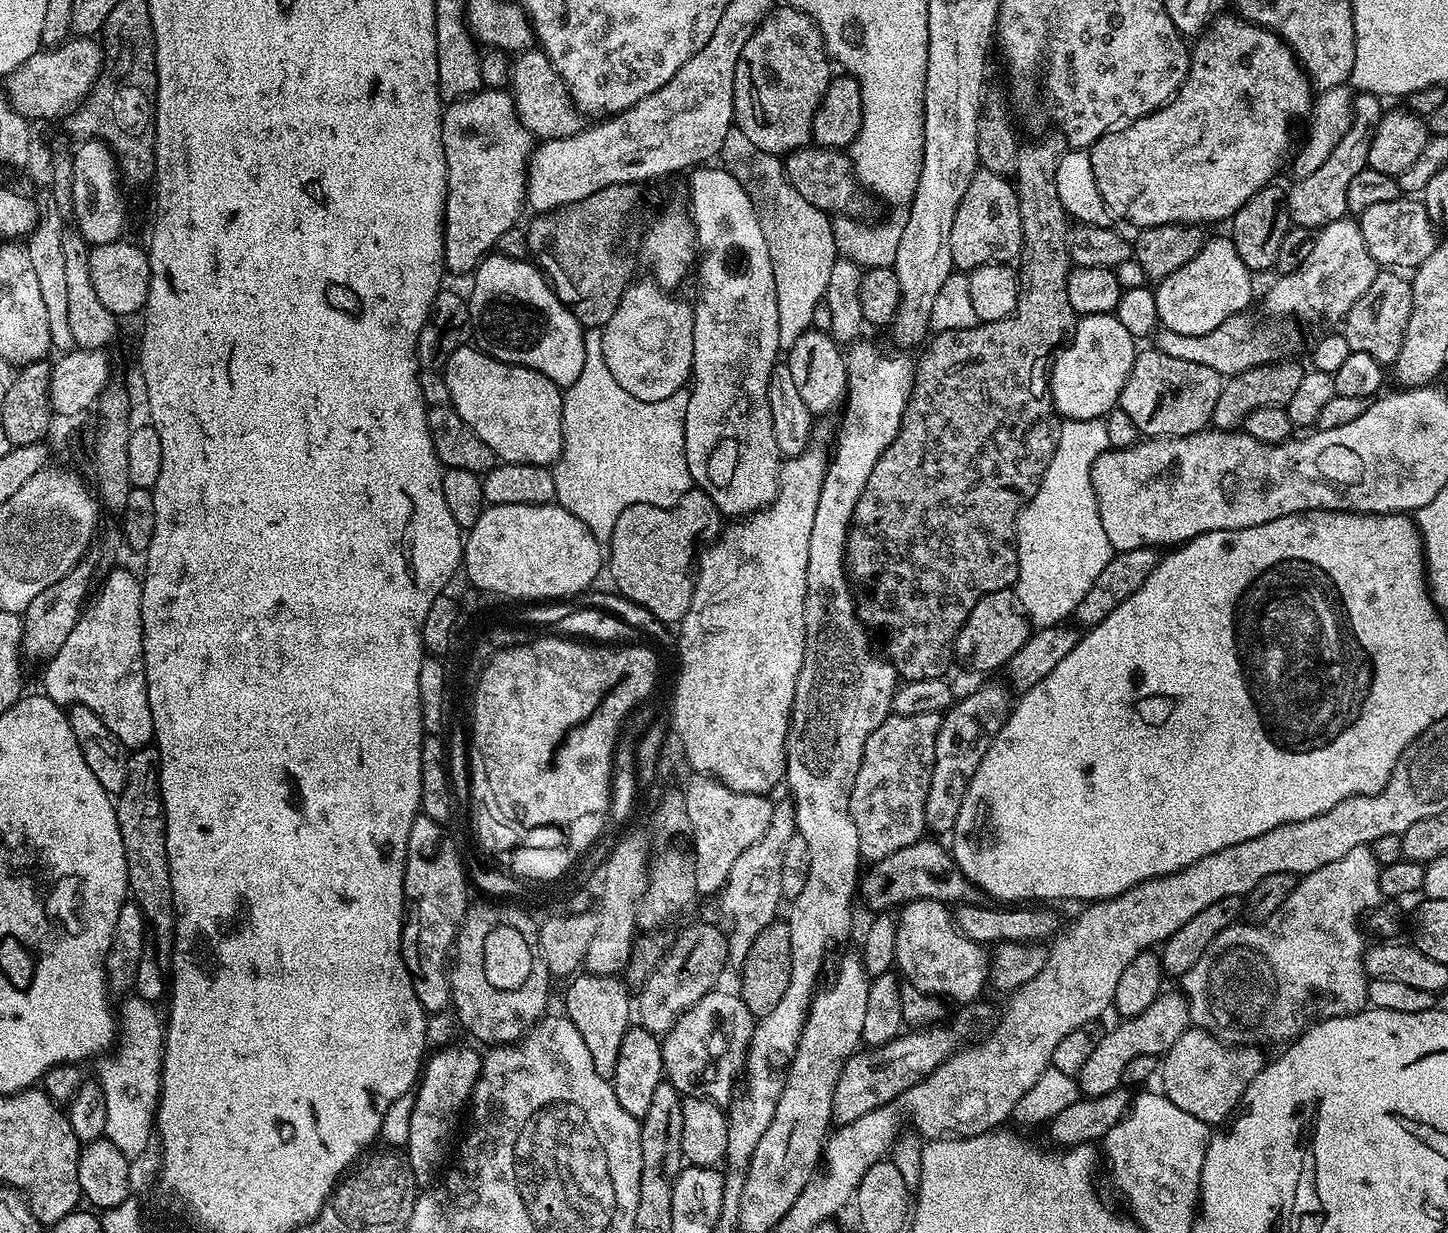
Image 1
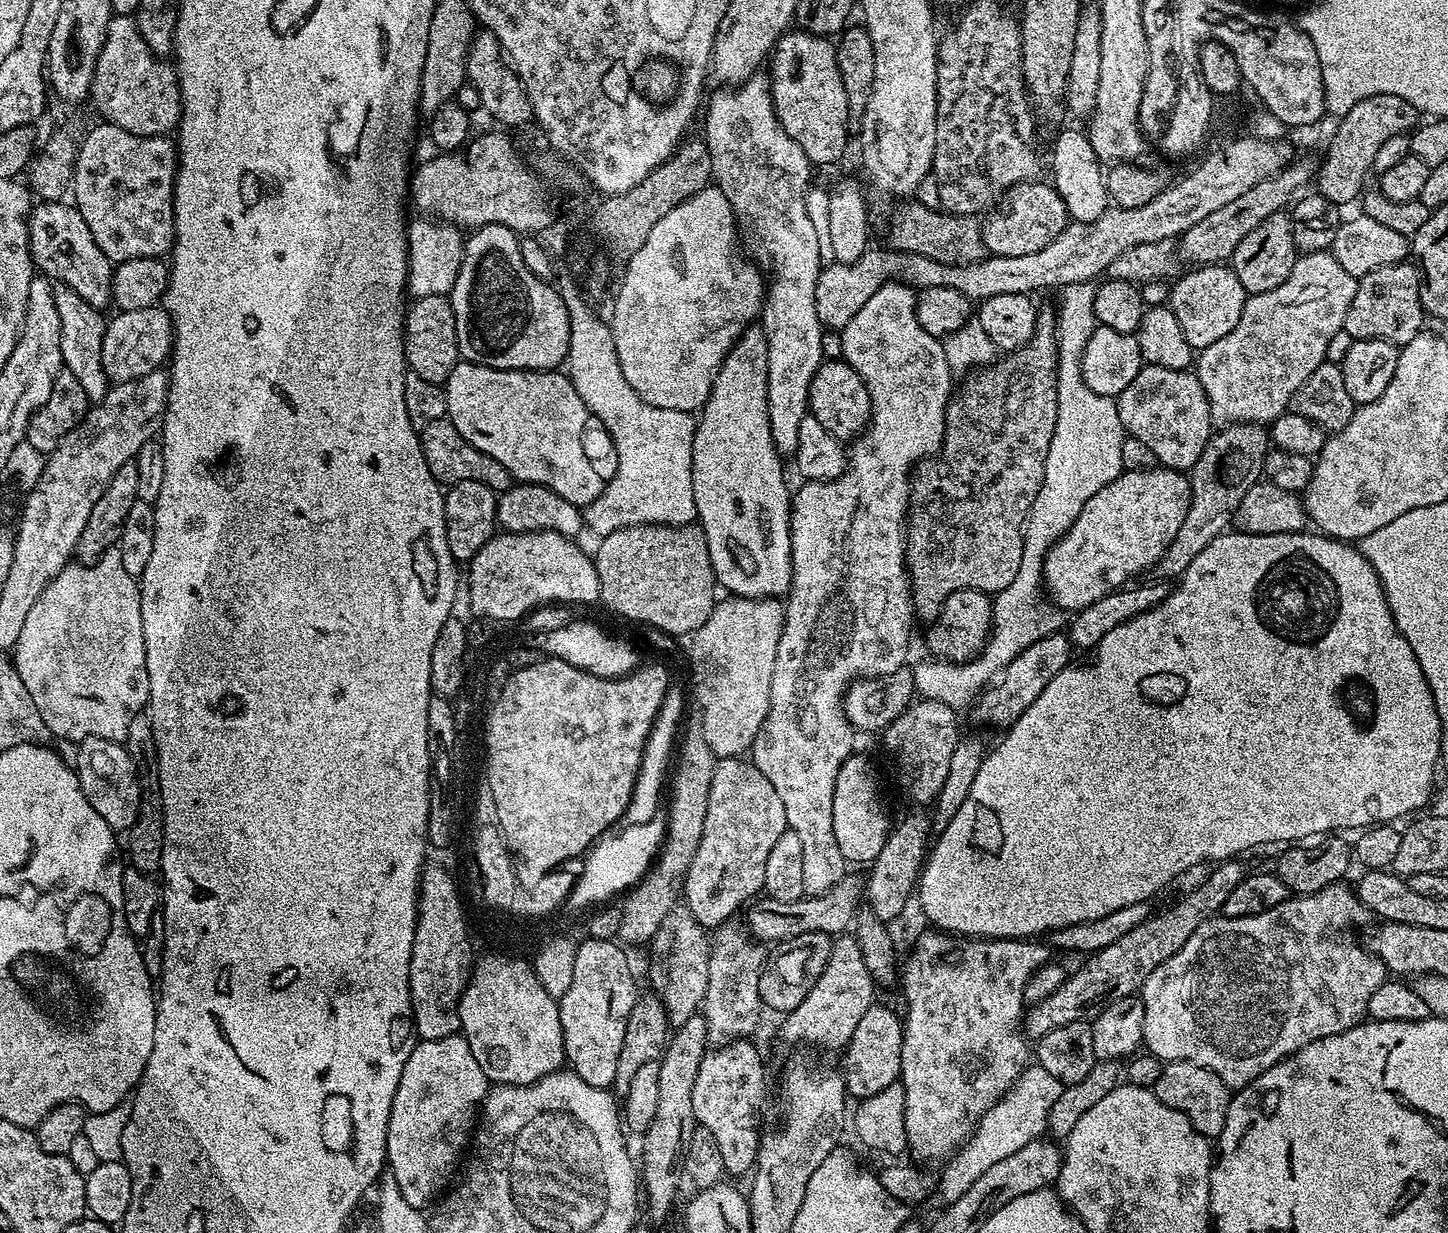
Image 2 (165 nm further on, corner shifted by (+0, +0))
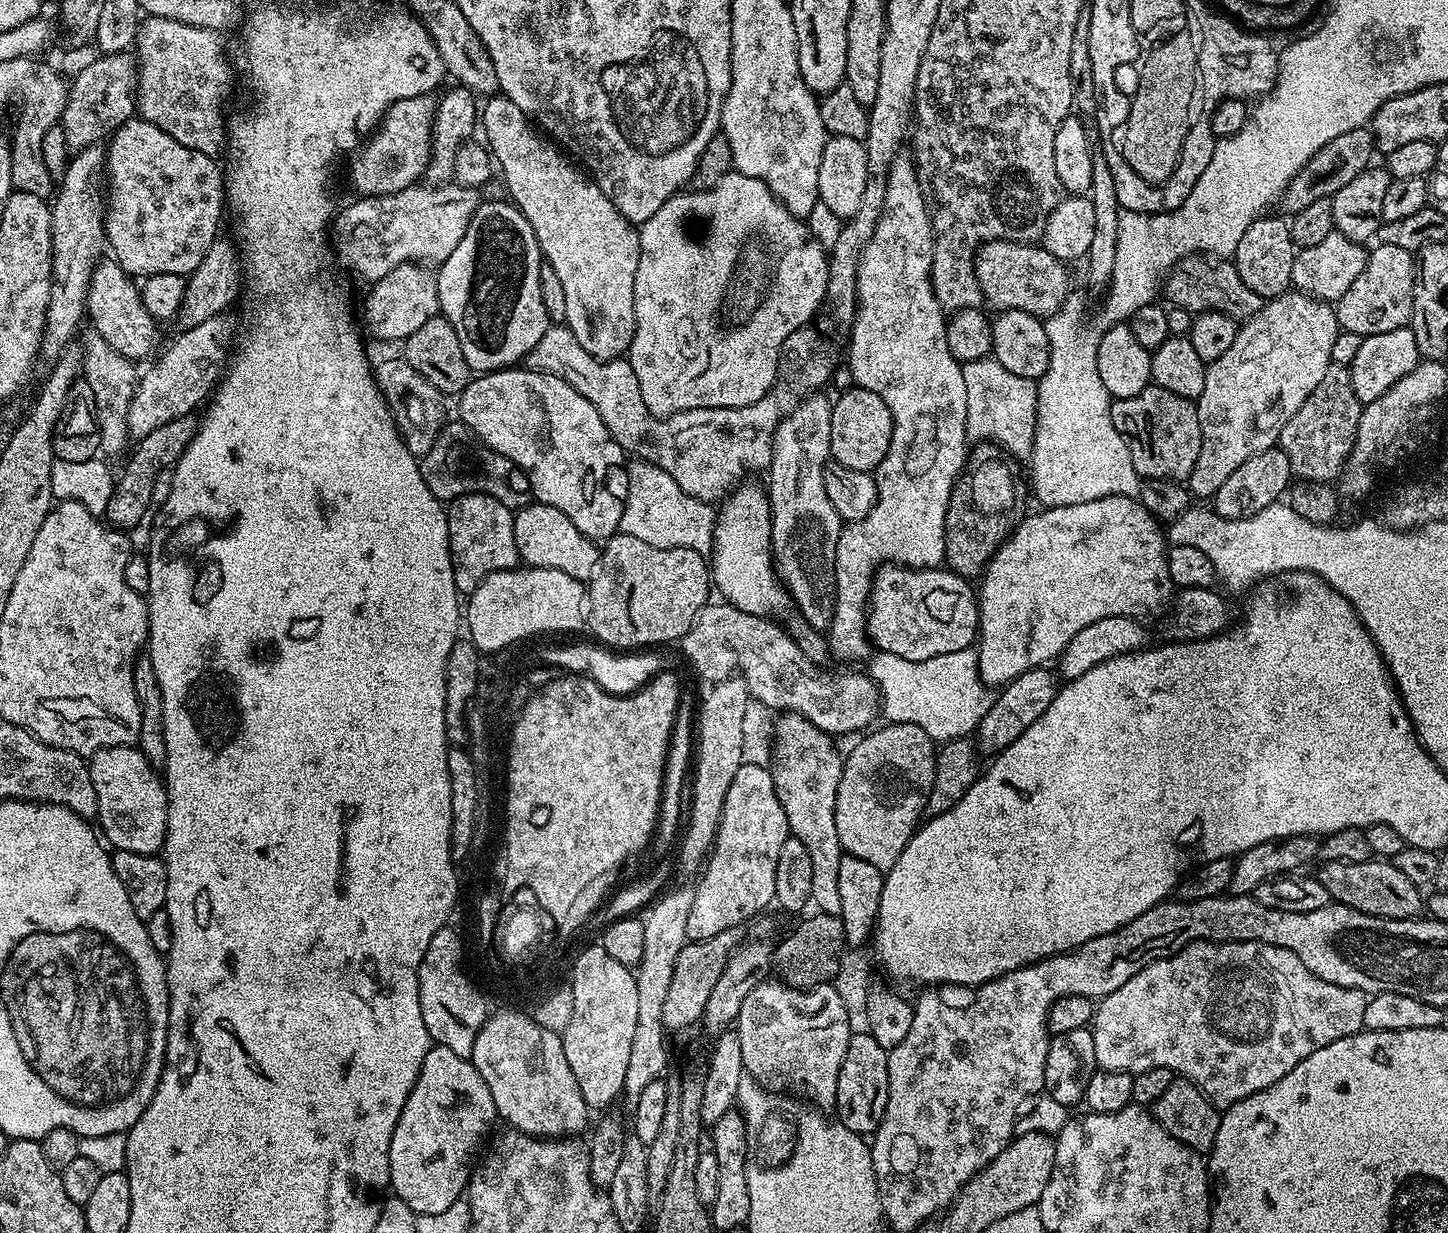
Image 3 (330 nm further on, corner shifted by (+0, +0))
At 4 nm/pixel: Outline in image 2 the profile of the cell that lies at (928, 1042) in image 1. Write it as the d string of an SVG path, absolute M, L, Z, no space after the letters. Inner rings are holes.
M1231 859L1213 867L1216 869L1211 869L1208 881L1196 888L1195 892L1183 895L1173 908L1161 916L1151 915L1130 930L1130 934L1118 938L1118 942L1106 946L1101 952L1091 953L1085 959L1088 961L1073 976L1071 973L1065 978L1054 994L1042 998L1023 1013L1022 1031L1025 1037L1039 1038L1070 1022L1091 1022L1113 1000L1143 989L1146 978L1150 978L1150 974L1154 974L1154 970L1158 970L1166 958L1174 958L1174 954L1178 954L1178 950L1190 942L1190 934L1194 934L1202 922L1212 919L1223 909L1226 898L1230 898L1230 890L1234 890L1234 886L1238 886L1246 875L1245 869L1240 869L1236 864L1239 863Z

